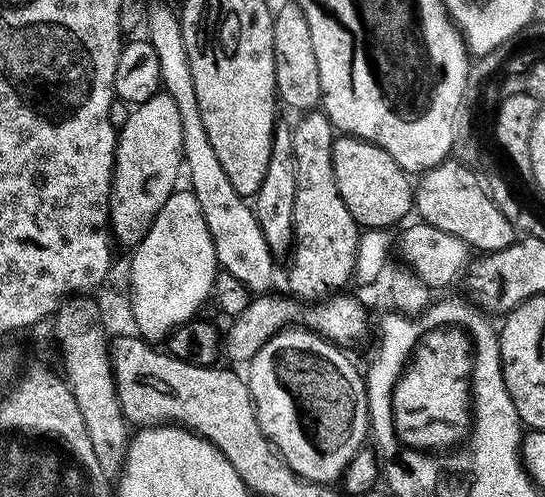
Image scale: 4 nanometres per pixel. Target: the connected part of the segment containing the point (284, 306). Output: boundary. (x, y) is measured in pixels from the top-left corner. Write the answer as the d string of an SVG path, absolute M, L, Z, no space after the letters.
M336 293L307 306L286 294L283 294L284 296L271 294L256 294L251 303L245 305L245 310L230 320L231 328L225 331L221 351L224 356L228 355L232 359L232 361L230 360L232 364L246 365L250 363L252 357L261 349L261 345L265 345L265 341L269 341L274 335L278 335L280 331L285 331L292 325L302 325L306 330L316 332L323 338L330 339L336 345L359 343L367 335L369 311L354 294Z

